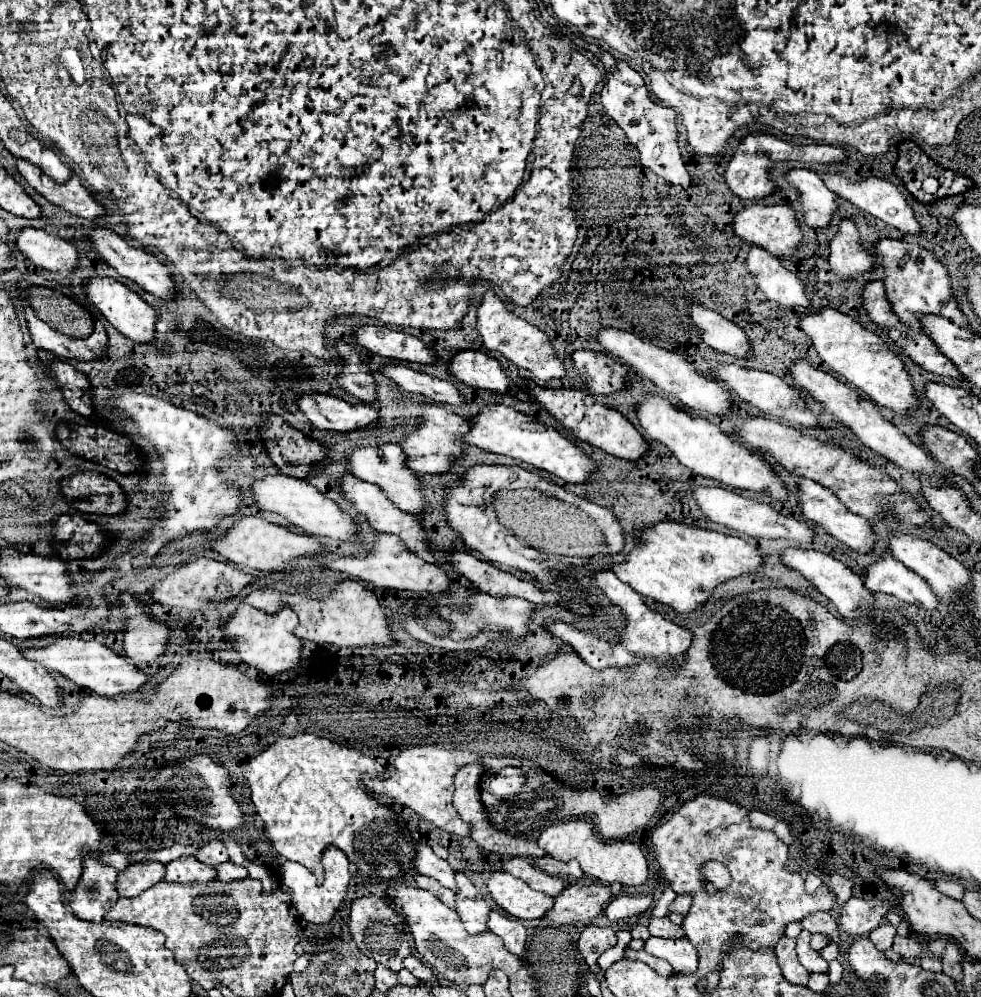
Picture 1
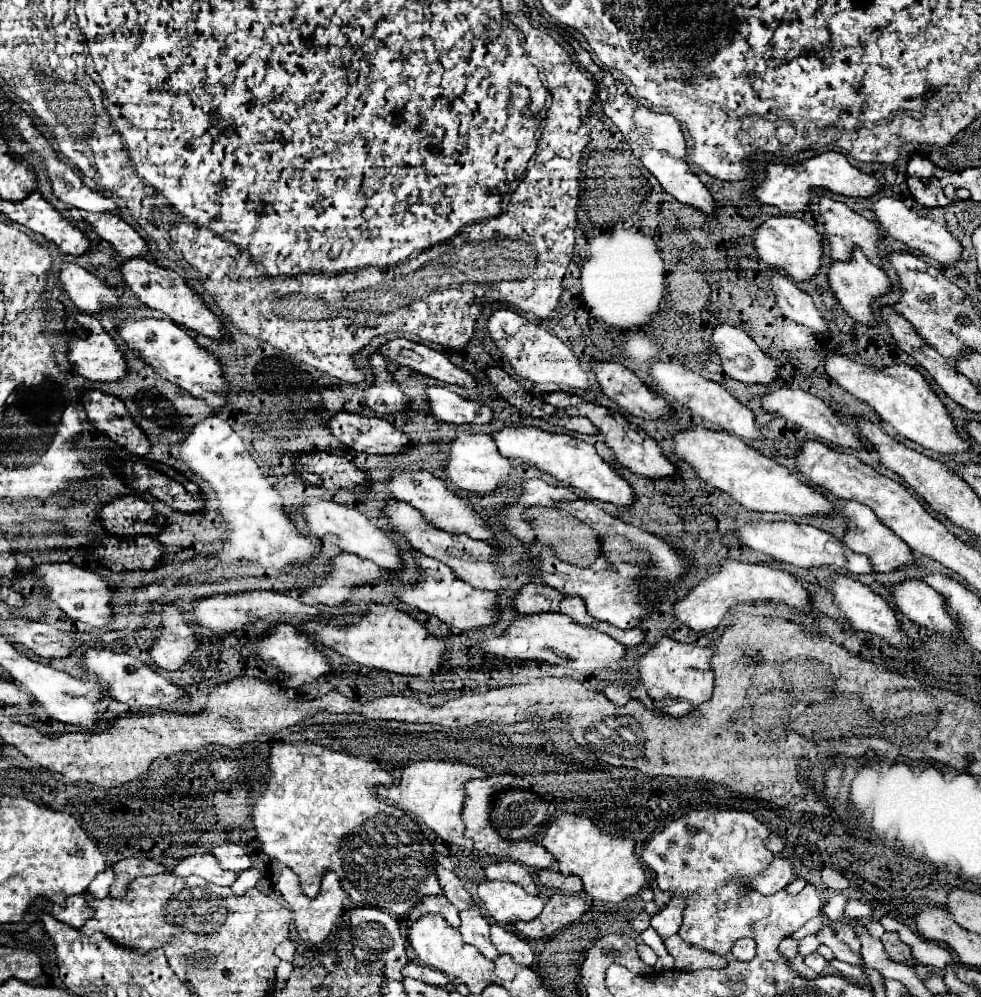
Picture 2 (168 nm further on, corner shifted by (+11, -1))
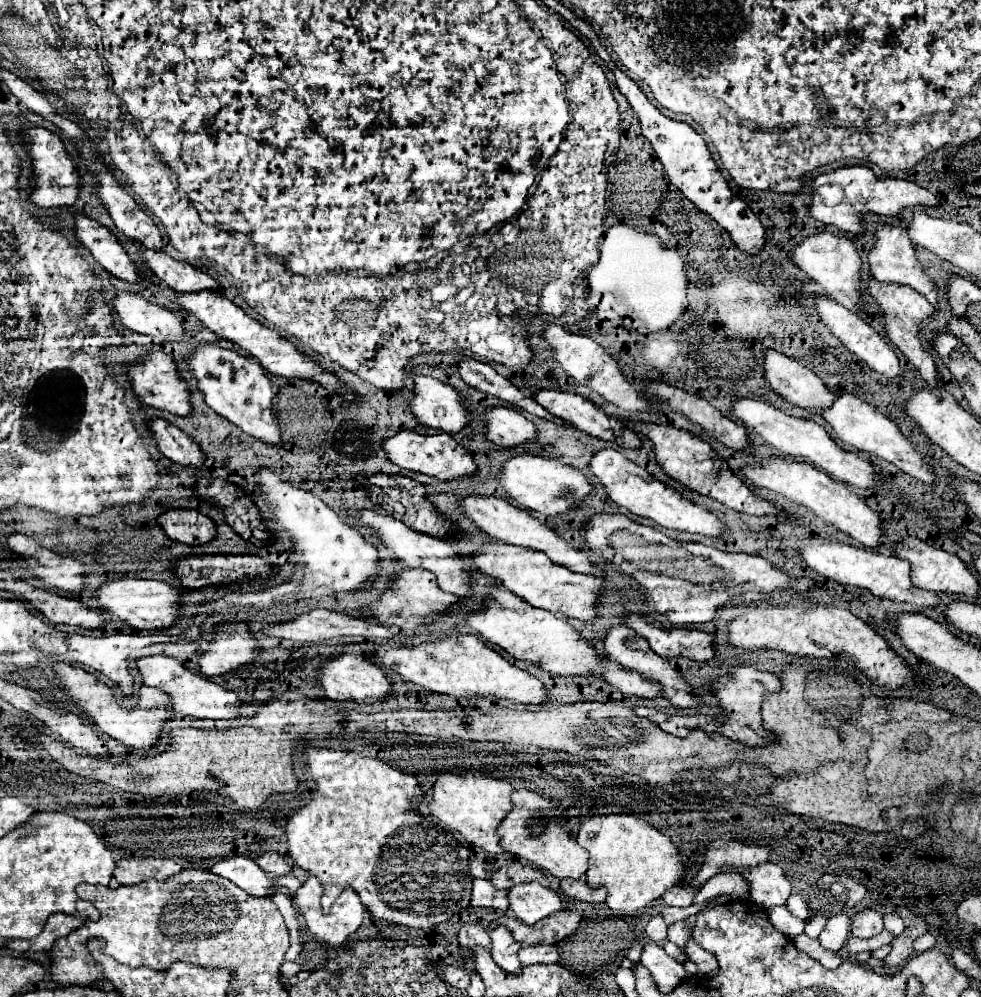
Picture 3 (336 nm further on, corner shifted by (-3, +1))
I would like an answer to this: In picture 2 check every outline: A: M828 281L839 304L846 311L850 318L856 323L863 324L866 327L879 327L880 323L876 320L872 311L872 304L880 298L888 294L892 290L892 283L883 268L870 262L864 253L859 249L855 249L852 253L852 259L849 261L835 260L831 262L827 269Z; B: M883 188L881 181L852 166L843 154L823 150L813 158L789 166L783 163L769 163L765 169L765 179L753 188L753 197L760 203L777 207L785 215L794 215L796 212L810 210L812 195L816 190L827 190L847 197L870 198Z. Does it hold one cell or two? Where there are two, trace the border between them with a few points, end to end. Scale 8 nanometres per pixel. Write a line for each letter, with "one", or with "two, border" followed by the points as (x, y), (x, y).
A: one
B: one

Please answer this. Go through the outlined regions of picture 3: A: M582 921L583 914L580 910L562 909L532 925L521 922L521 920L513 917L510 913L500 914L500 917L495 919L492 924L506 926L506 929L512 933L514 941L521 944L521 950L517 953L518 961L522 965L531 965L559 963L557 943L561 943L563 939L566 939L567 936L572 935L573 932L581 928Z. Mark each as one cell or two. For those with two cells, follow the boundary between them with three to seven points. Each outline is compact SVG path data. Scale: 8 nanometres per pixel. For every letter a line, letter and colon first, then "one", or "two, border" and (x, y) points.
A: two, border (556, 945), (537, 943), (521, 947)

